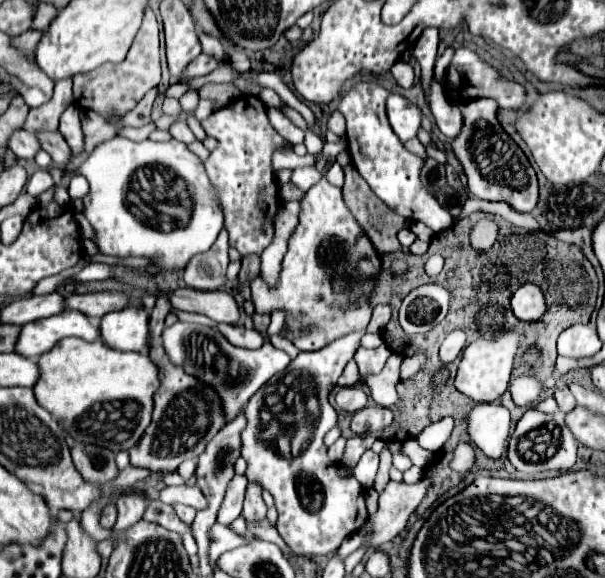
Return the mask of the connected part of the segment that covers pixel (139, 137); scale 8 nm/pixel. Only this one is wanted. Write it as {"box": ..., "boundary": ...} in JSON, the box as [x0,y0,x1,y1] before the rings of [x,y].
{"box":[119,123,155,141],"boundary":[[[149,123],[149,125],[145,125],[145,127],[139,127],[139,129],[125,127],[125,129],[121,129],[121,131],[119,131],[119,135],[127,137],[127,139],[131,139],[131,141],[145,141],[153,129],[155,129],[155,127],[153,127],[151,123]]]}

